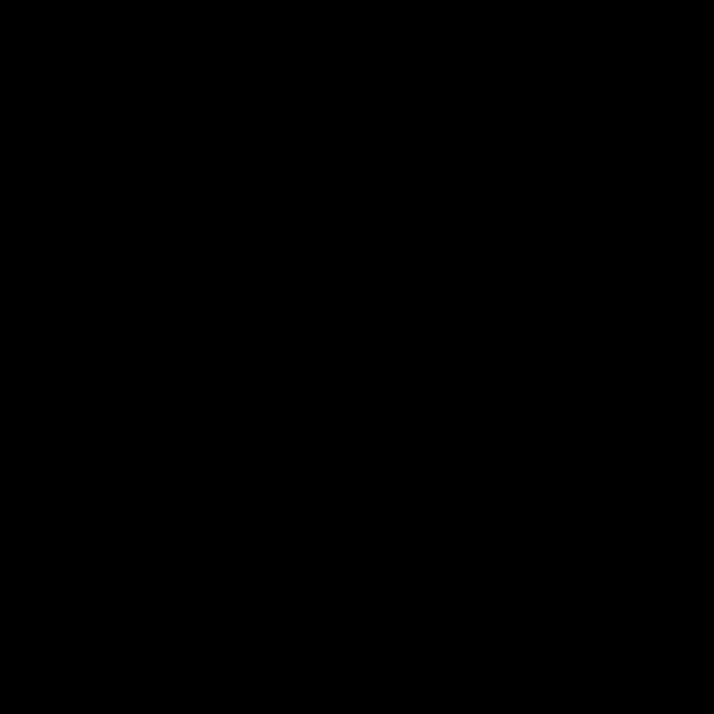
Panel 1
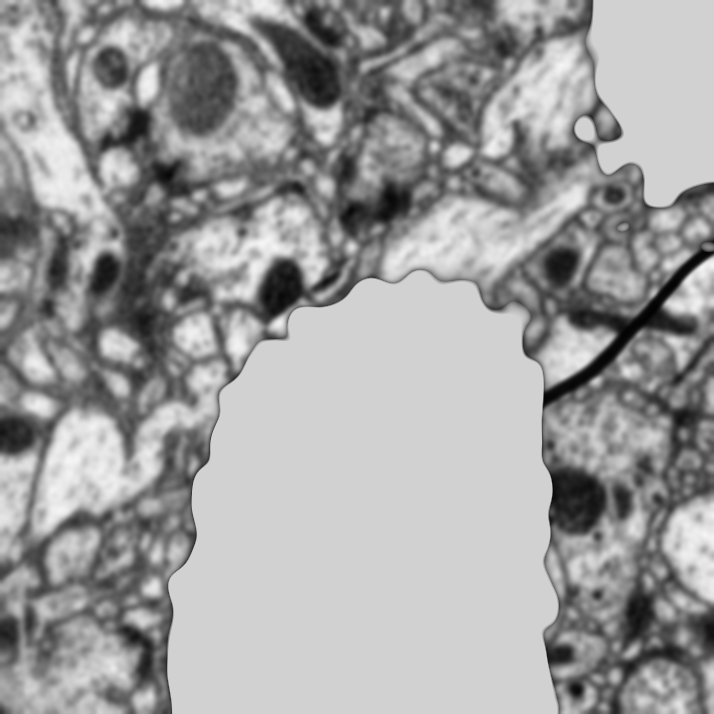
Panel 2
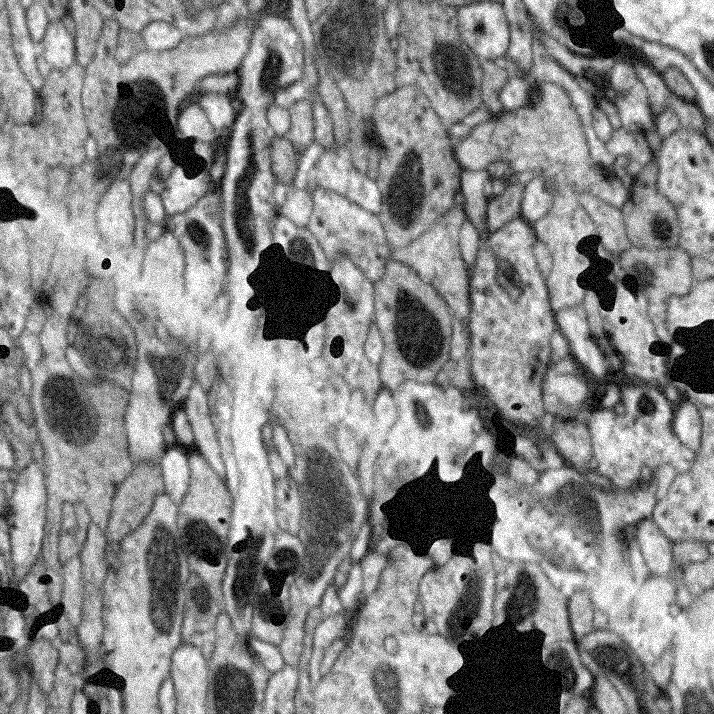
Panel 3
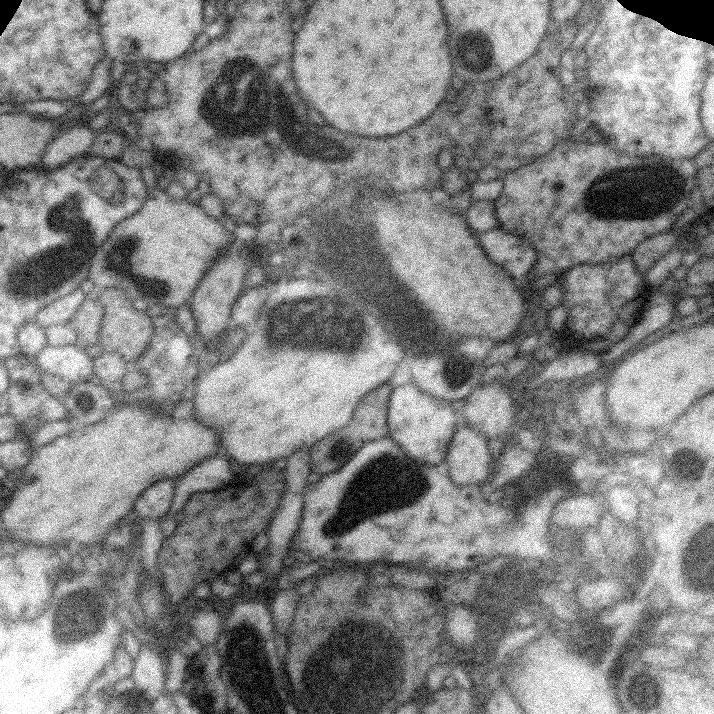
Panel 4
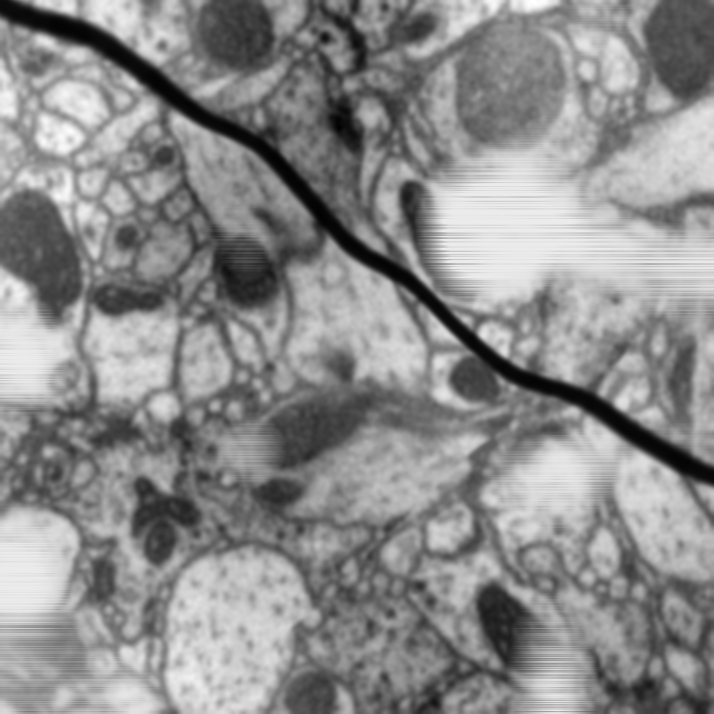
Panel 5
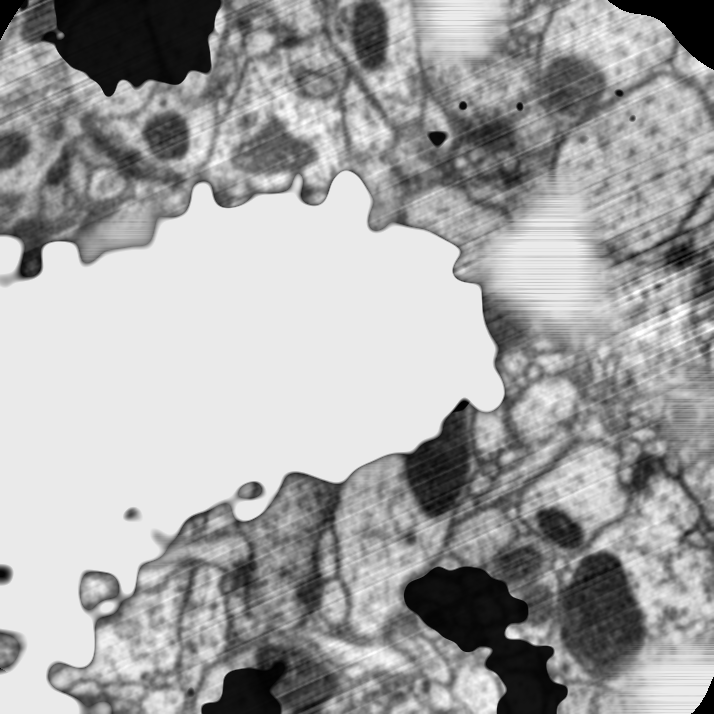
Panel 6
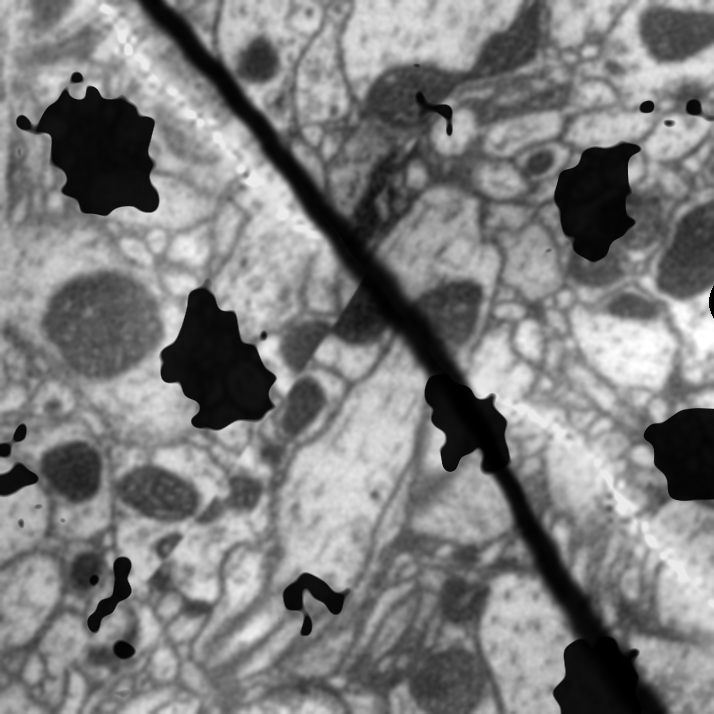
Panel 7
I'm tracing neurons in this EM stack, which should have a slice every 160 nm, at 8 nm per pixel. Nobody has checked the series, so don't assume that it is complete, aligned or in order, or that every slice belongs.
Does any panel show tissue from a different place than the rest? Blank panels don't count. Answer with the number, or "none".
3

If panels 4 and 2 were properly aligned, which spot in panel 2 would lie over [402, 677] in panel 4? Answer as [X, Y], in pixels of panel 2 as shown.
[154, 117]

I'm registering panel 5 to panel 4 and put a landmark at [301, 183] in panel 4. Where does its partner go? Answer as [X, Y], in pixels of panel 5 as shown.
[240, 467]

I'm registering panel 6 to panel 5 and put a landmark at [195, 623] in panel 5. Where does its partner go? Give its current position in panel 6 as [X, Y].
[654, 212]

